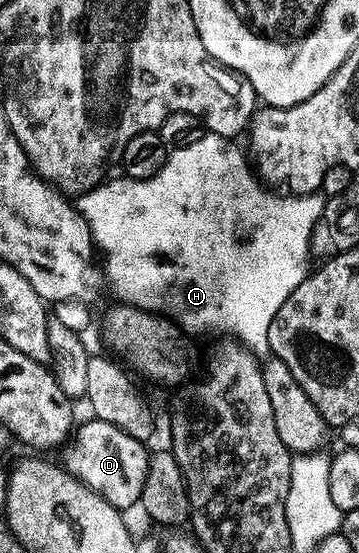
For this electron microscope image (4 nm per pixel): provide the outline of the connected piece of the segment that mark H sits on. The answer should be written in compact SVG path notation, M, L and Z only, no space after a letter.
M206 132L200 142L175 147L164 161L164 166L154 176L149 178L119 176L120 178L114 179L113 182L105 180L94 189L79 195L74 205L86 220L88 230L92 233L95 249L104 253L104 270L108 273L108 282L112 285L113 292L120 297L117 299L121 303L149 310L152 314L162 314L165 318L172 319L189 336L204 334L207 330L218 330L220 334L226 333L243 342L253 354L264 356L269 353L268 333L278 308L286 304L290 292L294 292L294 288L298 288L298 284L302 284L302 280L310 273L308 240L312 235L314 224L322 216L326 198L320 192L297 194L287 196L288 198L283 198L280 192L269 192L258 181L245 151L243 154L236 145L237 143L231 138L223 138Z

